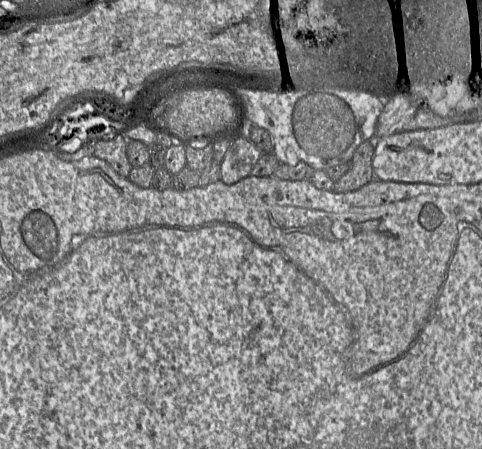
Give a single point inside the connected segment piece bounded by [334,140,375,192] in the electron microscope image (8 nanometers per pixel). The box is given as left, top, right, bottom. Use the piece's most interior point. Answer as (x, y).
(360, 173)

